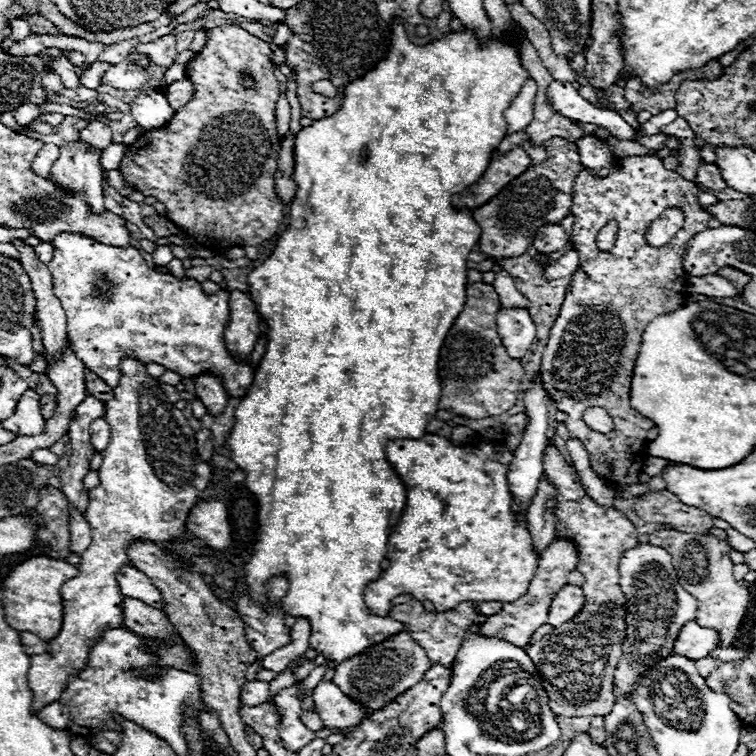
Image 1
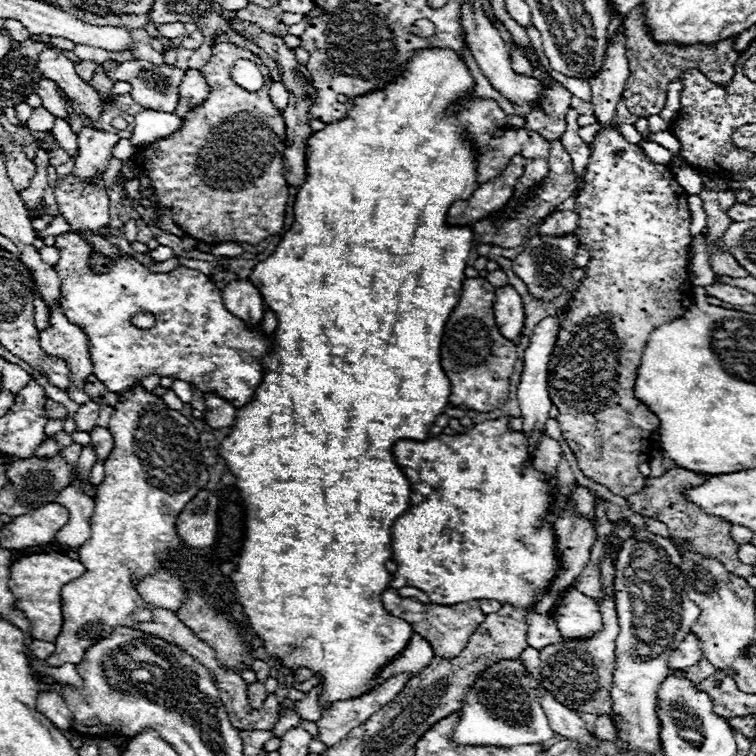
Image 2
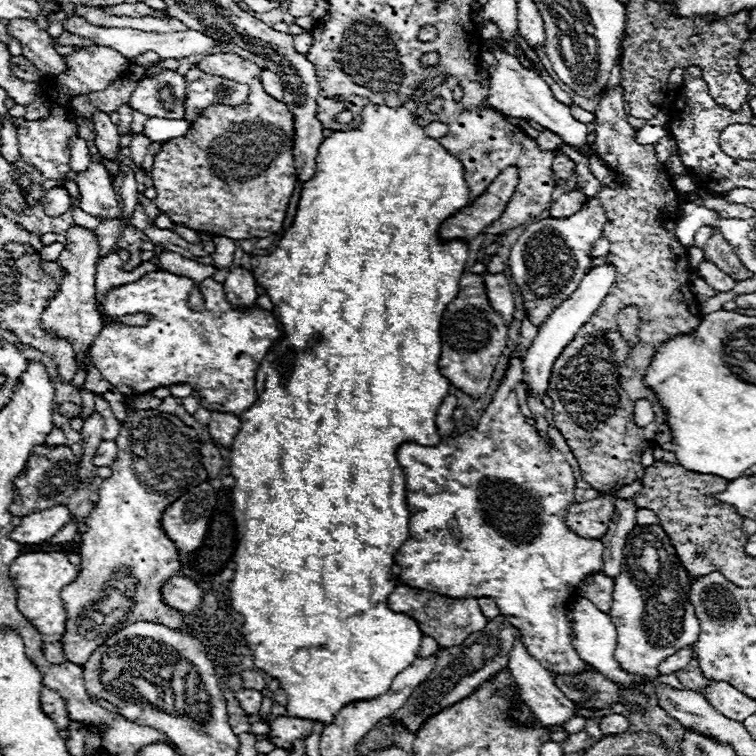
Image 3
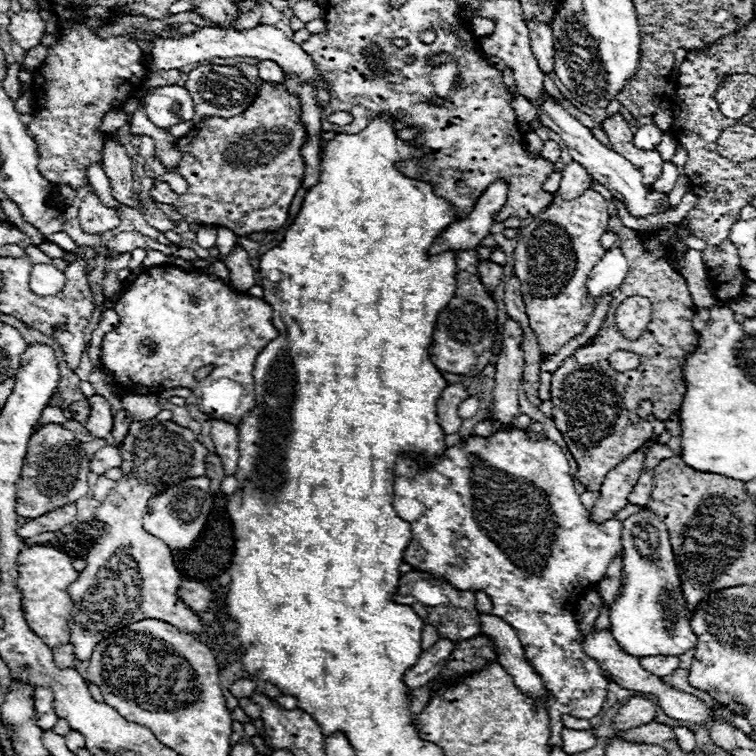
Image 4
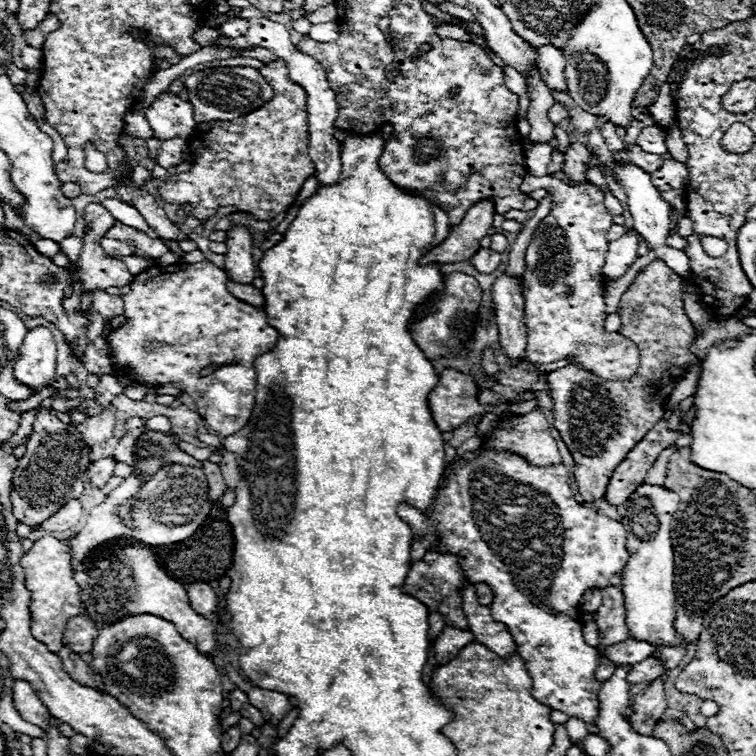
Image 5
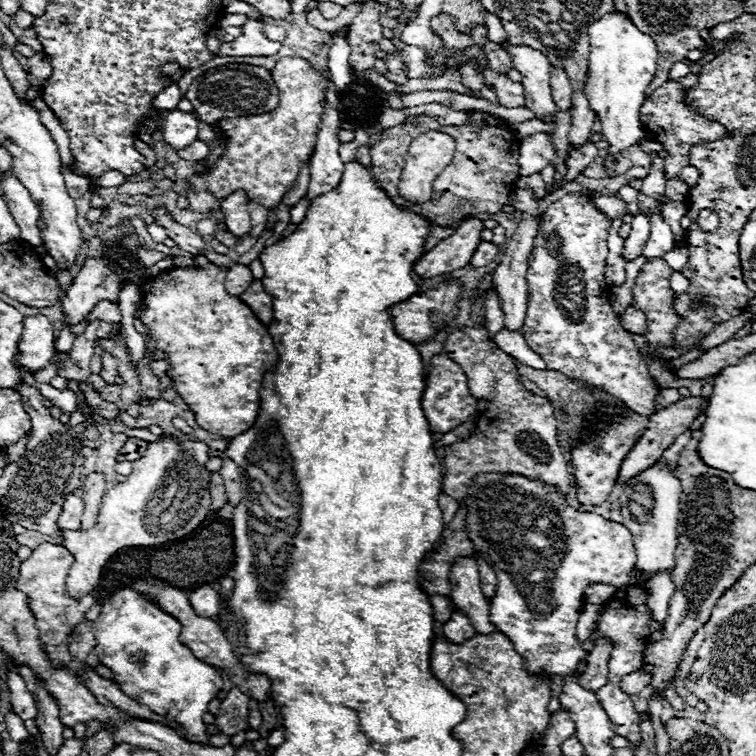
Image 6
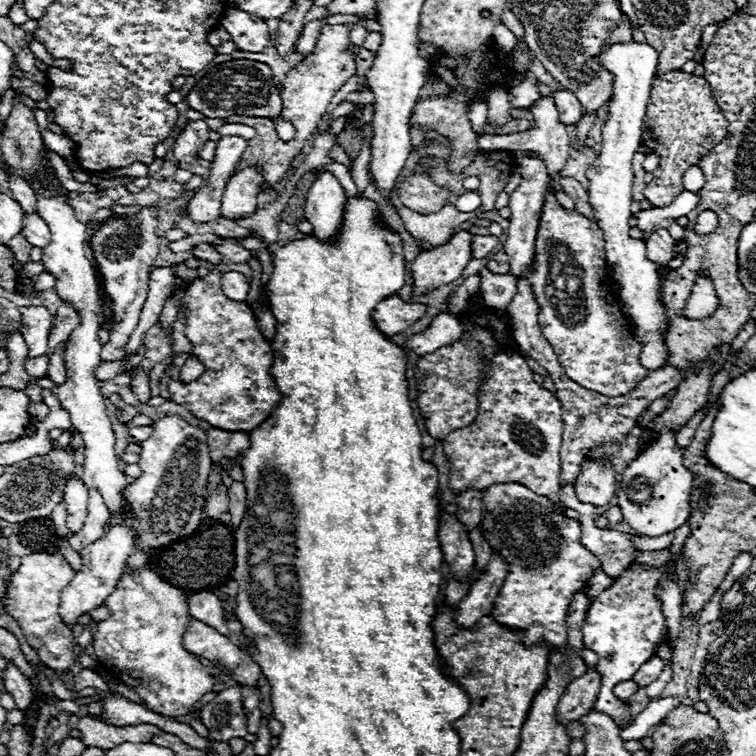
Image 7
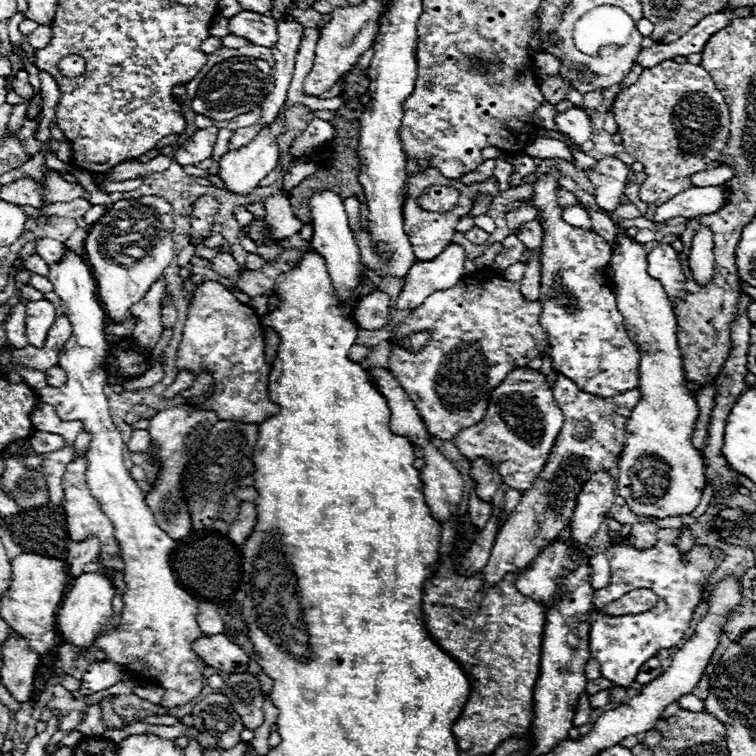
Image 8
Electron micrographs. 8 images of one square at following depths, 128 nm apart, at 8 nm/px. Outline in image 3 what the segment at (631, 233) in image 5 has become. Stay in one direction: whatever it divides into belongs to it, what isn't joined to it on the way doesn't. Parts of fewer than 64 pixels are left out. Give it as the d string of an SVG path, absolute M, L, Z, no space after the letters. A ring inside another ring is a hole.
M606 262L602 266L592 268L582 278L582 284L576 288L574 296L570 296L570 300L560 304L548 316L548 320L538 328L538 336L534 338L534 344L530 346L528 354L524 356L524 384L526 386L530 386L534 392L538 392L542 396L544 396L544 392L548 392L548 380L550 380L550 372L552 372L556 358L562 354L566 344L576 336L576 332L590 320L590 316L598 310L598 306L602 304L602 300L606 298L606 292L610 292L614 282L616 282L616 266L614 264Z

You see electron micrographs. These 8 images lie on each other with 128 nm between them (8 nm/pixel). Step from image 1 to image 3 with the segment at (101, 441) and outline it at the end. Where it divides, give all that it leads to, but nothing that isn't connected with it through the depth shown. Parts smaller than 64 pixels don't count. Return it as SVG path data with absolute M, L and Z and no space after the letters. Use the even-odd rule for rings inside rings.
M102 440L102 444L98 446L94 458L92 458L92 464L98 468L98 466L112 466L112 462L116 460L116 454L118 454L118 448L116 448L116 442L110 442L110 440Z

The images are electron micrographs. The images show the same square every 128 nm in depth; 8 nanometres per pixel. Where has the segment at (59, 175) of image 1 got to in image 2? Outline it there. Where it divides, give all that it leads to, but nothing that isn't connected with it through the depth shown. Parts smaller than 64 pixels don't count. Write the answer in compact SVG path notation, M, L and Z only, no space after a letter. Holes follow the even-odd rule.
M74 174L58 180L56 202L60 204L60 212L66 218L70 232L84 238L90 230L92 234L100 234L102 228L108 226L108 194L104 182L96 186L86 186Z

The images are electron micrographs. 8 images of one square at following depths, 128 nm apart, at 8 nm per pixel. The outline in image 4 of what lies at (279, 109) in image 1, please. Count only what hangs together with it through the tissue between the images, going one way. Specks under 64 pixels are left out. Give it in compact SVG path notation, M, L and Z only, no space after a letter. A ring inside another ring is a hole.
M262 60L258 64L258 70L260 70L260 76L266 80L266 82L282 82L284 80L284 74L280 70L280 66L274 62L274 60Z

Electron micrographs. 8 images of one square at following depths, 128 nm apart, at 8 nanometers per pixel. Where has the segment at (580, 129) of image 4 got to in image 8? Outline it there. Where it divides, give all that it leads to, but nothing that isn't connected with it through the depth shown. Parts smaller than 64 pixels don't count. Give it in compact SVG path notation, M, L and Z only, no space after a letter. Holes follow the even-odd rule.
M658 242L658 246L648 254L648 274L662 284L664 294L672 302L672 306L682 300L686 276L682 272L676 250L670 244Z

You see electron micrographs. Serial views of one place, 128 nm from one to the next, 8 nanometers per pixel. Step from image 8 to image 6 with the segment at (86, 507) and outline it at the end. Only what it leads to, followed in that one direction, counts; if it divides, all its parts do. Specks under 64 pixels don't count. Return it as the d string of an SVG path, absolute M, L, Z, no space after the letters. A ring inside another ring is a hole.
M76 492L74 494L66 494L62 516L58 518L58 526L60 528L68 528L68 530L80 530L82 512L84 512L84 500Z

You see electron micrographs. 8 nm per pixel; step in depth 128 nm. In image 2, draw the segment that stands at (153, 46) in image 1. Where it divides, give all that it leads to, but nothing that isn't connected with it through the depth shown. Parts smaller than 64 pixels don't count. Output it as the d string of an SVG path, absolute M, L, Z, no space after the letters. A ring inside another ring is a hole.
M160 24L158 32L165 38L178 38L184 34L184 24ZM76 44L76 48L72 50L80 60L94 60L94 62L98 62L98 64L102 64L102 62L106 62L106 60L116 60L116 62L124 62L124 60L128 60L130 56L134 56L134 54L130 54L130 52L124 52L124 54L114 54L114 52L106 52L106 50L100 50L100 48L92 48L92 46L84 46L84 44Z

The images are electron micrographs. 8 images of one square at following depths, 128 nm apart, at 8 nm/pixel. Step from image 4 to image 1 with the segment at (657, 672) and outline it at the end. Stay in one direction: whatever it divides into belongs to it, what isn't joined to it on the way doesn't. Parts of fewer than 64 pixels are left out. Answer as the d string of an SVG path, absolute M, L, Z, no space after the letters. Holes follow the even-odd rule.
M690 622L682 628L676 644L674 654L684 656L688 660L700 660L710 654L718 646L718 634L710 628L702 628L696 622Z

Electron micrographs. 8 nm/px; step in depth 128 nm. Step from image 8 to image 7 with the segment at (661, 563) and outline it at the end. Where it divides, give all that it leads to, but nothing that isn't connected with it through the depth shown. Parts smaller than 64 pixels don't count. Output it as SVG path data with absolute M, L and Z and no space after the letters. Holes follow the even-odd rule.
M632 562L610 588L606 588L602 594L598 594L588 608L586 624L584 624L584 646L598 654L598 672L601 675L601 688L594 710L604 712L614 718L618 726L628 726L630 712L622 702L614 696L612 688L624 680L632 680L632 676L638 672L638 668L648 662L662 640L668 640L668 628L666 618L662 614L662 604L656 598L656 590L664 576L670 572L670 562L664 566L646 566Z

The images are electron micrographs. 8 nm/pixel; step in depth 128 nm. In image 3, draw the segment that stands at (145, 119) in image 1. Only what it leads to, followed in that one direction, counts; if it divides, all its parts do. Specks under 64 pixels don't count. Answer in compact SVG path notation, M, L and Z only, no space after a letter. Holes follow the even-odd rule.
M150 118L146 124L144 124L144 130L146 130L146 136L152 140L152 142L166 142L168 138L178 138L178 136L184 136L190 128L190 122L186 120L166 120L166 118Z

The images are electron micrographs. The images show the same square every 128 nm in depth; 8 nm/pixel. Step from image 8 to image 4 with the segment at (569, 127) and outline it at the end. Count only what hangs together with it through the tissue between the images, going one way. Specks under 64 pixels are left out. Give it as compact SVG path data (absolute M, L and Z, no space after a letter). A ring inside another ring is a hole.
M528 22L530 28L530 42L532 42L532 52L540 64L540 70L544 74L554 72L554 34L546 24L540 22Z

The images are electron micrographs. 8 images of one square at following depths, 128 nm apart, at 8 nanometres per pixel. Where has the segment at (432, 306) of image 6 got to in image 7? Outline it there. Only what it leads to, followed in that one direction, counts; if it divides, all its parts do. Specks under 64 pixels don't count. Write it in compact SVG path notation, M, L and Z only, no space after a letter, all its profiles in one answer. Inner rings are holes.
M388 296L372 310L372 320L382 334L398 334L424 314L424 304L406 304L400 296Z

